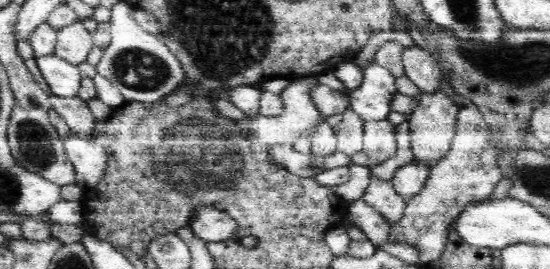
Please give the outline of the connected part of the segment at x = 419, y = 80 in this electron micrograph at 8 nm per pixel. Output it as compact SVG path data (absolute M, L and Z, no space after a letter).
M419 46L406 48L402 53L404 75L407 76L424 94L440 89L442 71L433 53Z

